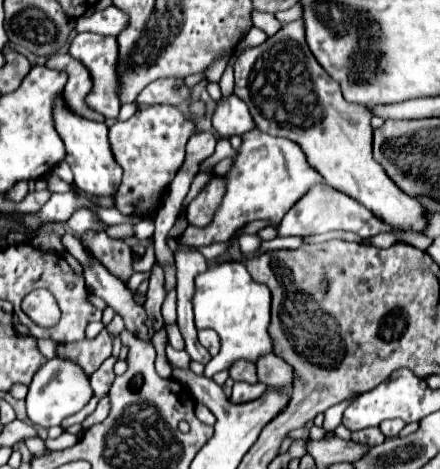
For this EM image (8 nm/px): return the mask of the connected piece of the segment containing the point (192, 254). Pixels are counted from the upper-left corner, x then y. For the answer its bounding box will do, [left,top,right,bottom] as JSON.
[175,236,211,364]

